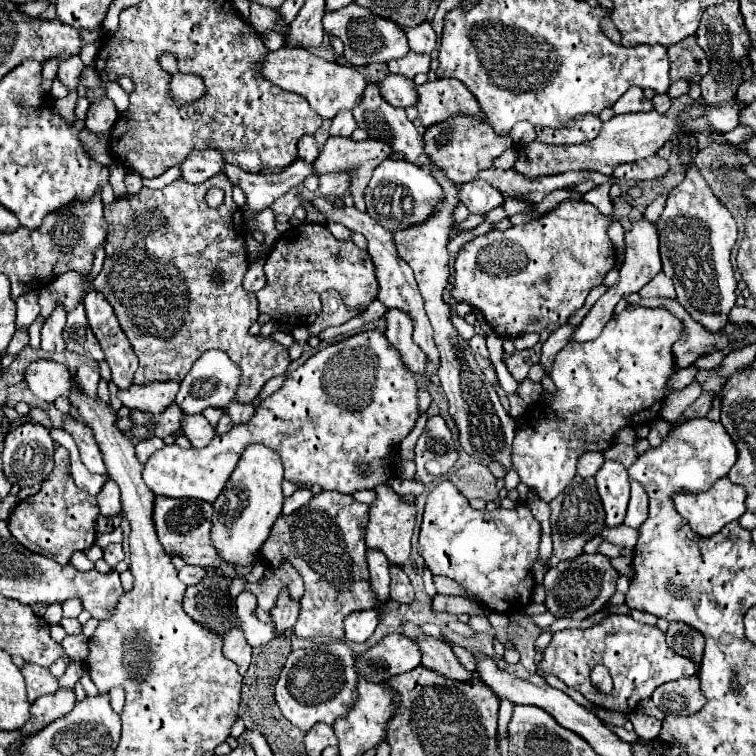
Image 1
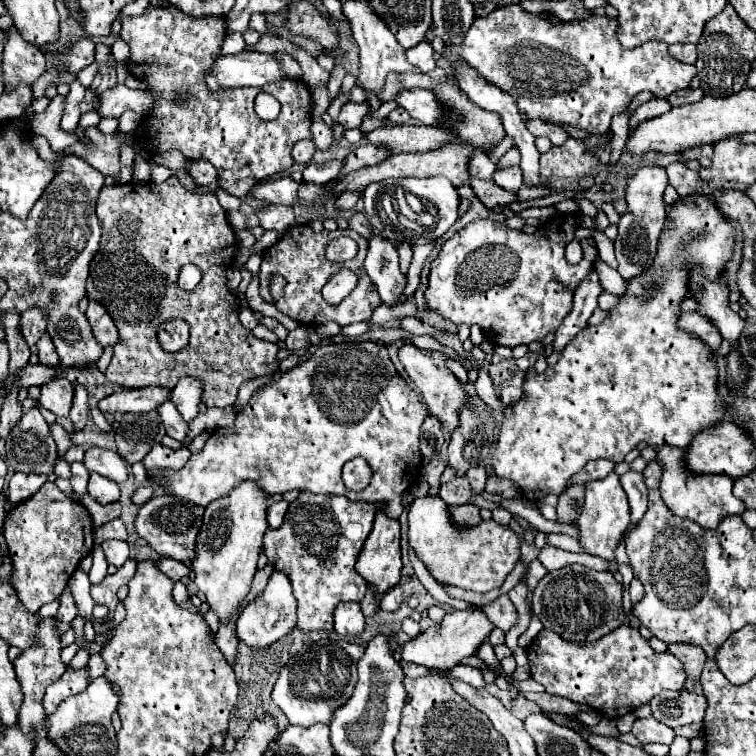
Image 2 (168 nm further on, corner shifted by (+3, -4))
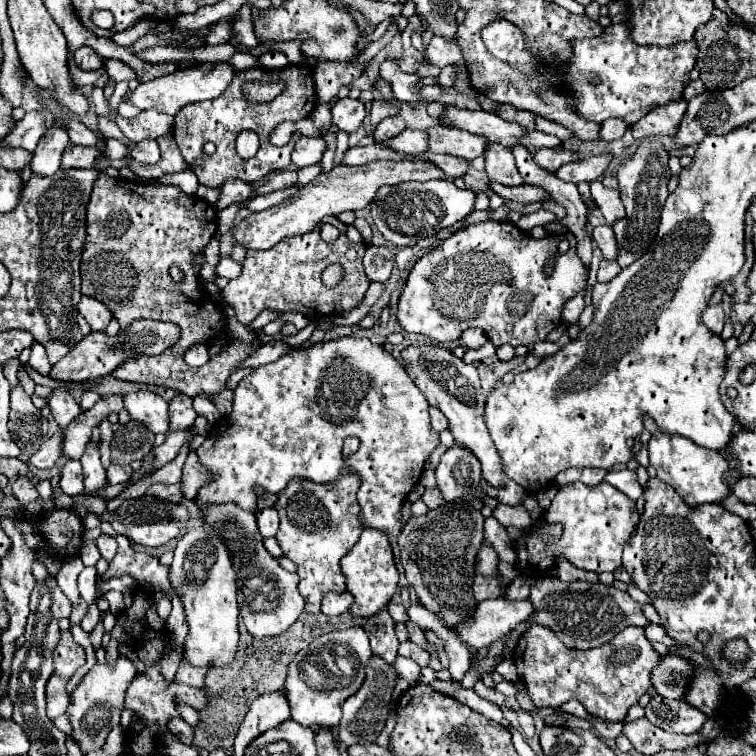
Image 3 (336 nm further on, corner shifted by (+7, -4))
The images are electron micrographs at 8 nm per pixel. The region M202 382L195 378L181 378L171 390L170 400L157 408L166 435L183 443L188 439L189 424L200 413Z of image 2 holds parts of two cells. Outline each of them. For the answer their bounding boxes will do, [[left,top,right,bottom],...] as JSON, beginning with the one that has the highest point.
[[170,378,202,422],[157,400,189,443]]

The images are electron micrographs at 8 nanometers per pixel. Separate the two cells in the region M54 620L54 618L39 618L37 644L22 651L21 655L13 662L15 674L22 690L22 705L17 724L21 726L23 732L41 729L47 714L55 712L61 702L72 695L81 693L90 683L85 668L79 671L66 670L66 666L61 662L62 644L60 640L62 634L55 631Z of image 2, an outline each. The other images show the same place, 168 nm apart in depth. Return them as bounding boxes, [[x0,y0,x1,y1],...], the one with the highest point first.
[[13,618,66,732],[42,668,89,713]]

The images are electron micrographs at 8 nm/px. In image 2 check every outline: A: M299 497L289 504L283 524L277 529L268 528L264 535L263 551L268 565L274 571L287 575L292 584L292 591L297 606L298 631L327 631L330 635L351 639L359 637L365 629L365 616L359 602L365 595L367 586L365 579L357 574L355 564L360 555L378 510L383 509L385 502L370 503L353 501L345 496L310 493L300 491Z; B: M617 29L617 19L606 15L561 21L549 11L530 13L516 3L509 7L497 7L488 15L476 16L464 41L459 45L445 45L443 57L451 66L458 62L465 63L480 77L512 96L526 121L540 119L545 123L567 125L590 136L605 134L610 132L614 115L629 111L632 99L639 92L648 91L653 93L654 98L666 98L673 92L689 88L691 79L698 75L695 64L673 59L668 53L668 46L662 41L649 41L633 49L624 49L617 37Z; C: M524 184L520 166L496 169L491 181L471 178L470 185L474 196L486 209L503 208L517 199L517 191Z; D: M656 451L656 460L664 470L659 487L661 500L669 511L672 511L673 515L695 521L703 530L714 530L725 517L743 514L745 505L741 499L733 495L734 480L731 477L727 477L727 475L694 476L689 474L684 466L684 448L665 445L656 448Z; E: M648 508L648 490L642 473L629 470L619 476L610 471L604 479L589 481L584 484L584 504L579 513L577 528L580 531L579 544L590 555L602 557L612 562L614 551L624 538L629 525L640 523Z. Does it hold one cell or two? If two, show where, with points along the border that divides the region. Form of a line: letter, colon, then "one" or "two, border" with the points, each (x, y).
A: two, border (358, 603), (355, 601), (342, 602), (333, 611), (334, 632)
B: one
C: two, border (491, 180), (504, 188), (516, 193)
D: one
E: two, border (620, 476), (619, 482), (627, 499), (631, 522)

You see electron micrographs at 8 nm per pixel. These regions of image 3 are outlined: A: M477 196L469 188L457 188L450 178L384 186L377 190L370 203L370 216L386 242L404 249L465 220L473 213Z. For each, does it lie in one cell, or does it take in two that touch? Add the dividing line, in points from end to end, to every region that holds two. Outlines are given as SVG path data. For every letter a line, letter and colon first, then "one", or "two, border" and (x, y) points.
A: one

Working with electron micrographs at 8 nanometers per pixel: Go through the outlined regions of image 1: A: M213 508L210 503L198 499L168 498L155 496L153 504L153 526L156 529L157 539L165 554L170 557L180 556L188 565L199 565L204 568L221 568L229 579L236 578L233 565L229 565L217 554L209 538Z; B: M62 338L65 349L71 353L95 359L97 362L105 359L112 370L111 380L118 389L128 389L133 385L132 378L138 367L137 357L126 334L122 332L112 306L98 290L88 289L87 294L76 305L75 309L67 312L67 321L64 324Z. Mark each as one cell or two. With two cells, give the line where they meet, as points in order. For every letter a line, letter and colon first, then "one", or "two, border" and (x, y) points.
A: one
B: two, border (81, 302), (88, 324), (97, 338), (105, 358)

